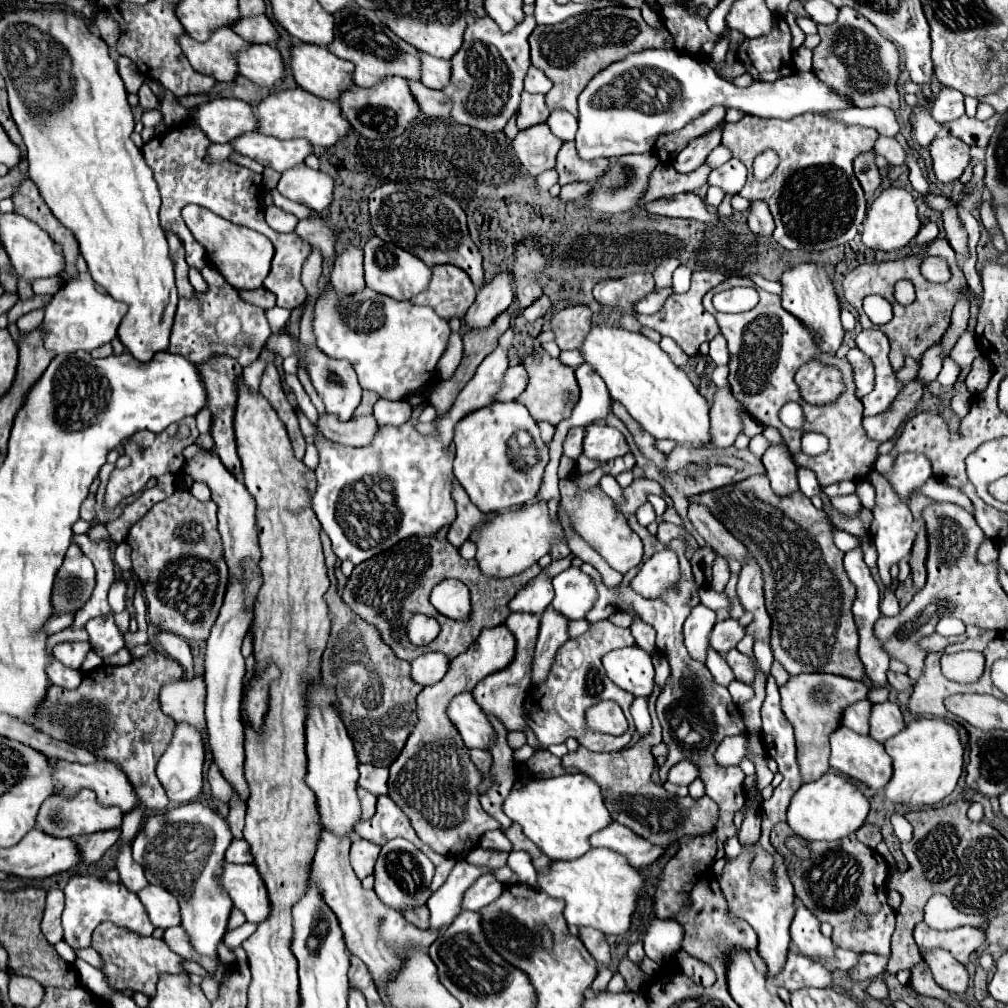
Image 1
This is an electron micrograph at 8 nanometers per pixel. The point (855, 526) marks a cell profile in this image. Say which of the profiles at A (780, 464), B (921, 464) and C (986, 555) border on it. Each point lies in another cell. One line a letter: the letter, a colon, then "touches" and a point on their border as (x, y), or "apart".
A: apart
B: apart
C: apart

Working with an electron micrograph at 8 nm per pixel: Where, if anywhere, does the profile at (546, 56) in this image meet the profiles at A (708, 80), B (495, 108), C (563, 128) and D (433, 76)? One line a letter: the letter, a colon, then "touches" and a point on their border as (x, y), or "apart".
A: touches (611, 64)
B: touches (529, 45)
C: touches (566, 110)
D: apart

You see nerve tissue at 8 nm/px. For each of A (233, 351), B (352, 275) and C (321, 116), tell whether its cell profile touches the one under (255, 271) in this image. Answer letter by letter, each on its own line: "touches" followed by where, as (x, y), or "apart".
A: touches (223, 276)
B: apart
C: apart

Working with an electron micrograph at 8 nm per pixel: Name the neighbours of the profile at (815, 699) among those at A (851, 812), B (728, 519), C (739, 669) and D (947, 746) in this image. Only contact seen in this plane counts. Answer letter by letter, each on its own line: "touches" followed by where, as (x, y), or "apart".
A: touches (816, 779)
B: touches (827, 672)
C: apart
D: apart

